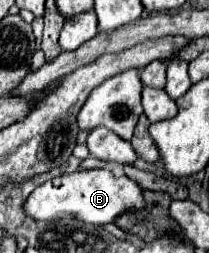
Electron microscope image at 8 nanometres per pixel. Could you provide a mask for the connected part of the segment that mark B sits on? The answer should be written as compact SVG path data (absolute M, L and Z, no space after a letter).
M91 169L91 171L75 171L71 175L55 177L41 187L37 187L29 199L25 201L25 213L33 219L63 219L75 217L85 223L113 223L119 215L127 211L143 211L145 199L143 189L131 181L129 177L115 177L109 169Z

